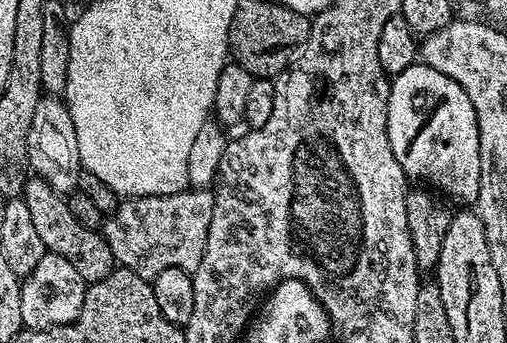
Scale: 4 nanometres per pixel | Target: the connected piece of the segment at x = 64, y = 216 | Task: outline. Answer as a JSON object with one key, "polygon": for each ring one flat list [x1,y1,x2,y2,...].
{"polygon":[[29,177,25,180,23,198,27,210,31,213,31,222,39,232,39,241,43,241,46,252,67,257,71,265,75,265,75,273,83,277,86,284,98,283,115,270,113,248,101,236,101,233,87,229,75,221,68,202,63,198,62,192,56,191,45,179]]}

